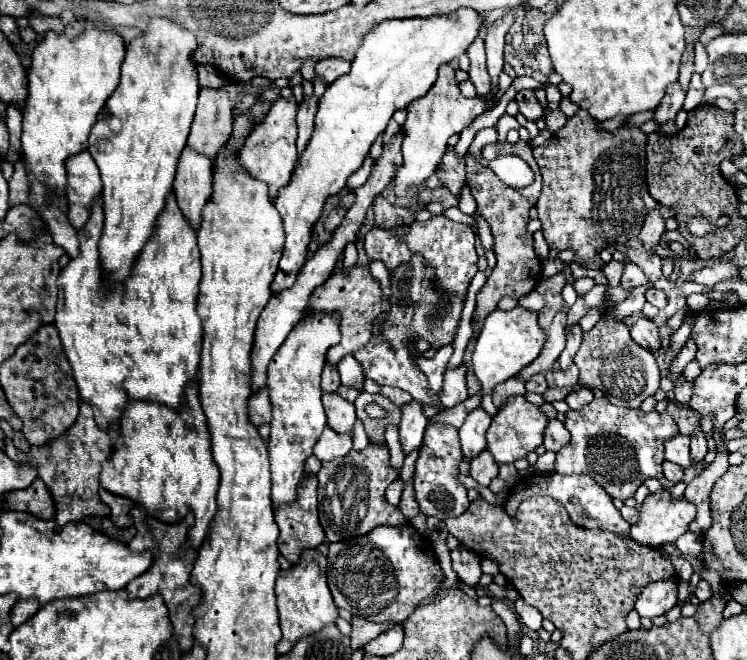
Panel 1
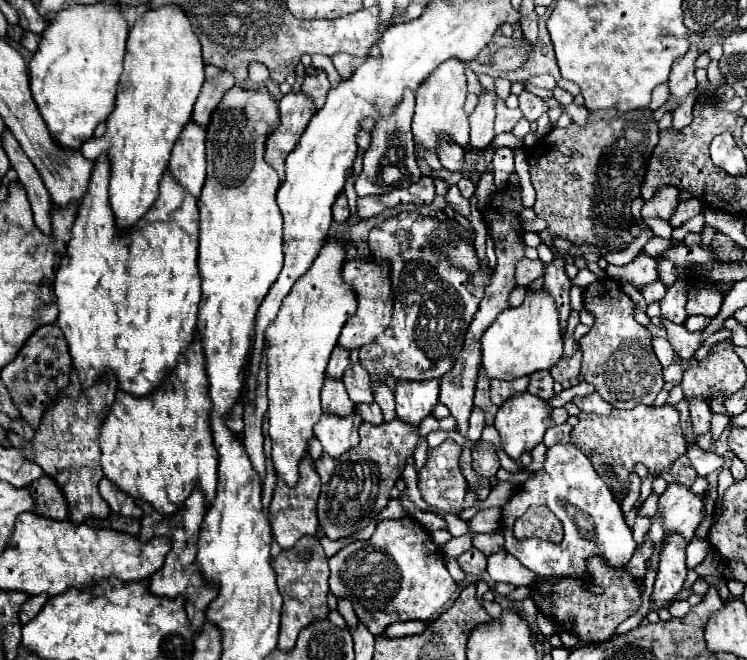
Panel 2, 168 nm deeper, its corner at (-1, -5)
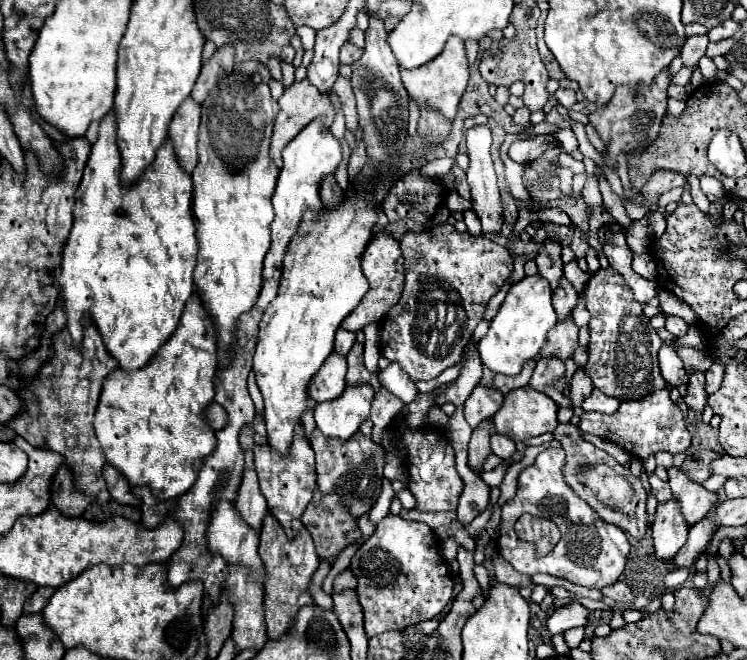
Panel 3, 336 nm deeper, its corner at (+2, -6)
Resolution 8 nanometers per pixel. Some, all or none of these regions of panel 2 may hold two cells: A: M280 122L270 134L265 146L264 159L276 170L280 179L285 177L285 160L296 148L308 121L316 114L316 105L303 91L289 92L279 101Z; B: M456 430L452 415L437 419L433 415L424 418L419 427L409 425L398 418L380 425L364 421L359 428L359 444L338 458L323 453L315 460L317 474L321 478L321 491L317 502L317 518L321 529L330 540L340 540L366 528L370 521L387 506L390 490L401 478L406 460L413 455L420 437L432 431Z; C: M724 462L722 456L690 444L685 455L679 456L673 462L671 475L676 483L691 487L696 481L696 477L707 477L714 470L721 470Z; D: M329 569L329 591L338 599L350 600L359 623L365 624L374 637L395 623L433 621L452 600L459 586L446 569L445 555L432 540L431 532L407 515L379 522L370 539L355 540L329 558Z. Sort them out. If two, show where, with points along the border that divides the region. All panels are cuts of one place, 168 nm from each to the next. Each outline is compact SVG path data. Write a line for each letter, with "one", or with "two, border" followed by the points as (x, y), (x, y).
A: one
B: one
C: two, border (685, 454), (691, 465), (698, 476)
D: one

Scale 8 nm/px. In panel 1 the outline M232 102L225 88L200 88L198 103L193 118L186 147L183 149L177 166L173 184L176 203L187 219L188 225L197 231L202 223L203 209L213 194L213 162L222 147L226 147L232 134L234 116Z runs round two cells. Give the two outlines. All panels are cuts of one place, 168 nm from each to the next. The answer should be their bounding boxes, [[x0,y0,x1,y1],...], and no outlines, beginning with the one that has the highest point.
[[186,88,232,161],[173,146,214,231]]

